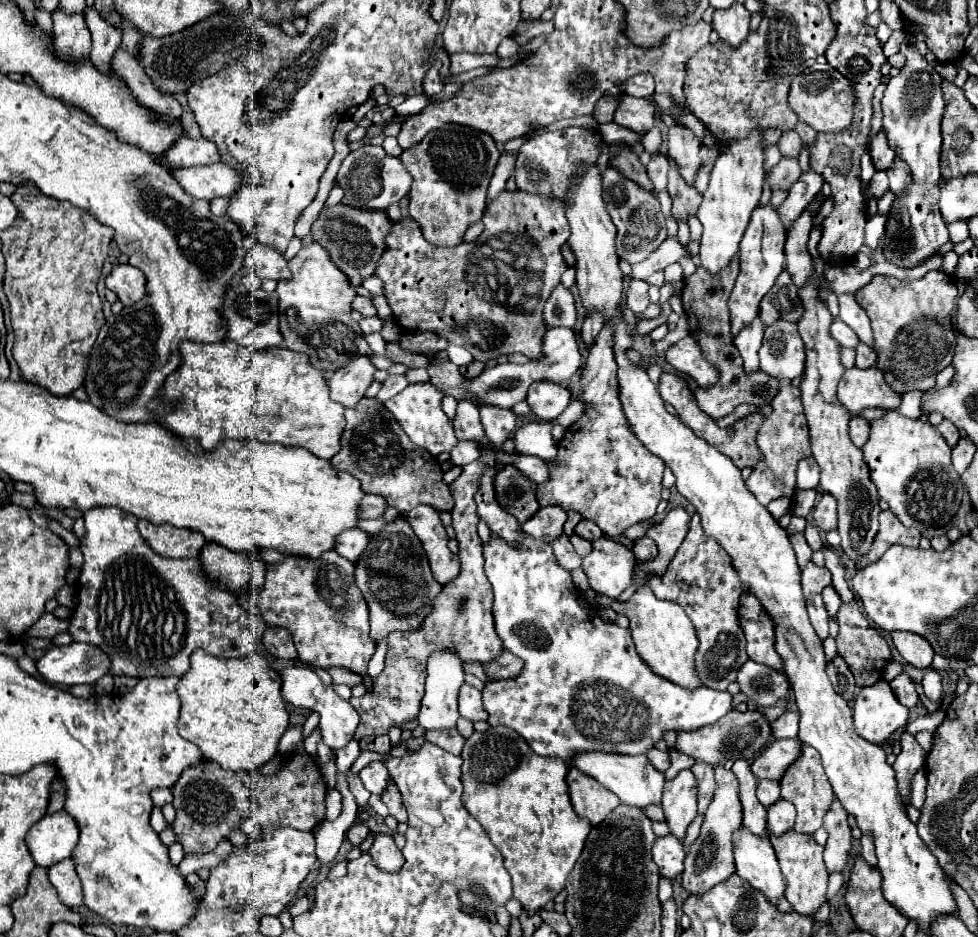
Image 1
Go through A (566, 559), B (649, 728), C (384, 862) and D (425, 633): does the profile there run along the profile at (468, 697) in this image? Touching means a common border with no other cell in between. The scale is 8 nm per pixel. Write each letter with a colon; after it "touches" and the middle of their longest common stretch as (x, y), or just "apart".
A: apart
B: touches (483, 705)
C: apart
D: apart

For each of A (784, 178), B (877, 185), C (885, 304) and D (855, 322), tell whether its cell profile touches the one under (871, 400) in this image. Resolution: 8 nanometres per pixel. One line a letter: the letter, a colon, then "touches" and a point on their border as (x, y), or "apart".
A: apart
B: apart
C: touches (885, 380)
D: apart

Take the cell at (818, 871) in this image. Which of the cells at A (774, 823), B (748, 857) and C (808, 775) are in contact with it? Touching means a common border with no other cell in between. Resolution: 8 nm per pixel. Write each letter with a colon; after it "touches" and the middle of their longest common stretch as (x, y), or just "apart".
A: touches (782, 834)
B: touches (779, 865)
C: touches (801, 833)

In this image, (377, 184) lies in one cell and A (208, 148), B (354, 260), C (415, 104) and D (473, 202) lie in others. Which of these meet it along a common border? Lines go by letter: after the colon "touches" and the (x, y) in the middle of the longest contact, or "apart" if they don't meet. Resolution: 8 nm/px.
A: apart
B: touches (360, 208)
C: apart
D: touches (408, 173)

